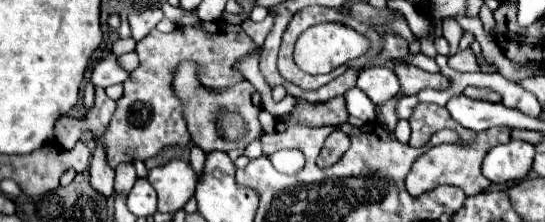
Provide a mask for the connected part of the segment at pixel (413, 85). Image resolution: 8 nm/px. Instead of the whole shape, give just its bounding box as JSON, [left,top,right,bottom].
[394,63,452,95]

